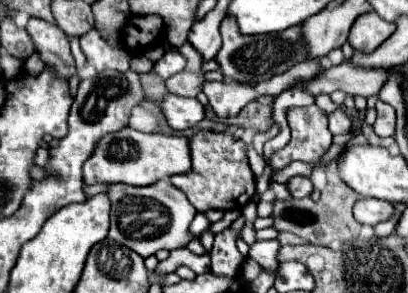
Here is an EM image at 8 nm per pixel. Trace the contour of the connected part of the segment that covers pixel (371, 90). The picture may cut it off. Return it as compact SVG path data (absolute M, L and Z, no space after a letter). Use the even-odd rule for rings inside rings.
M342 63L338 67L330 67L322 73L322 79L314 79L314 83L306 83L304 89L310 89L312 95L318 93L334 93L344 91L348 95L362 95L364 99L378 95L382 85L388 79L388 69L364 69L352 63Z

